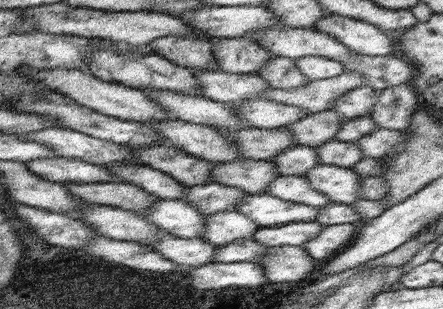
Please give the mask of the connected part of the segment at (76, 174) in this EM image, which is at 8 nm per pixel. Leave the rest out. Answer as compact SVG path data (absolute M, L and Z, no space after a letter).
M44 157L26 161L28 170L46 181L54 183L110 183L118 181L104 166L92 165L79 159L67 157Z

